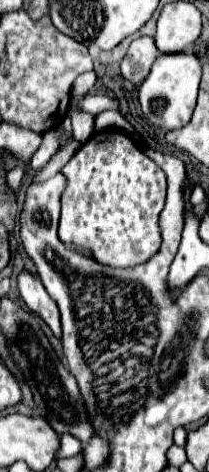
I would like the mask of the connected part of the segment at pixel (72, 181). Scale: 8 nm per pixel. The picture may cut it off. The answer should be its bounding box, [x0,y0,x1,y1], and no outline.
[59,128,167,268]

